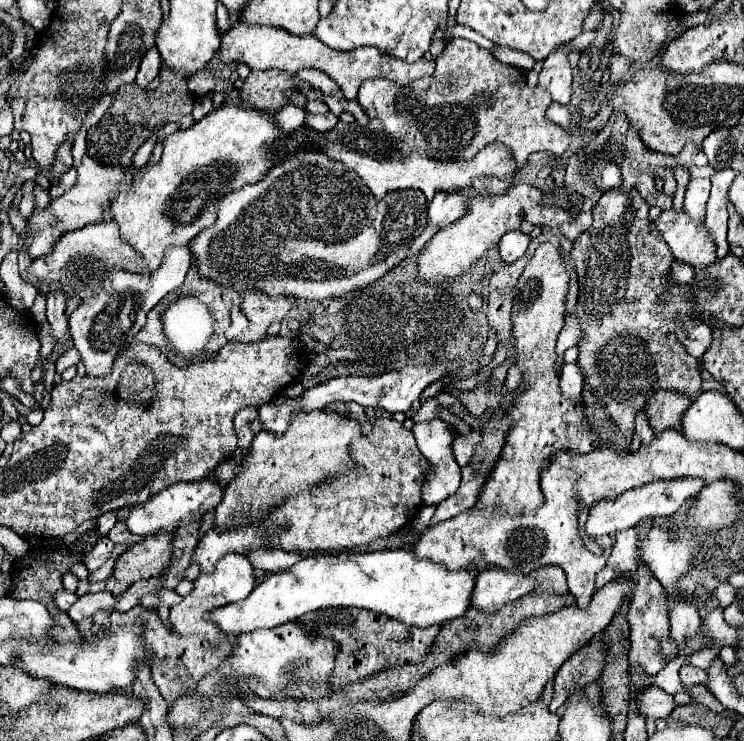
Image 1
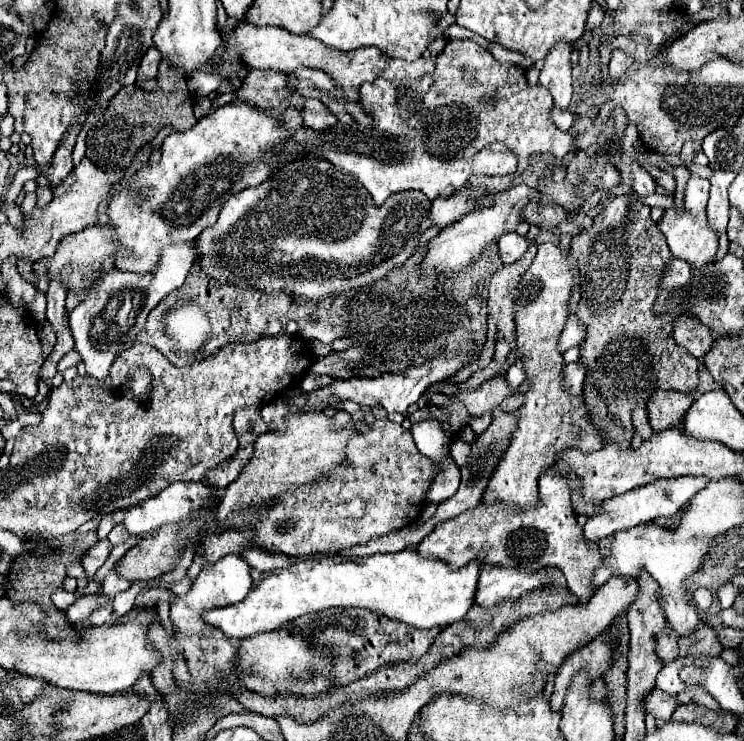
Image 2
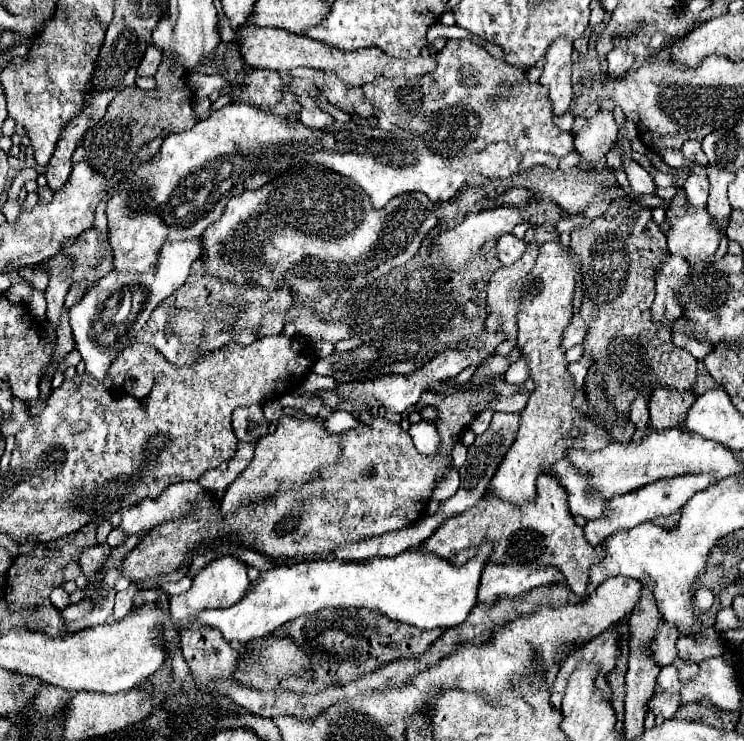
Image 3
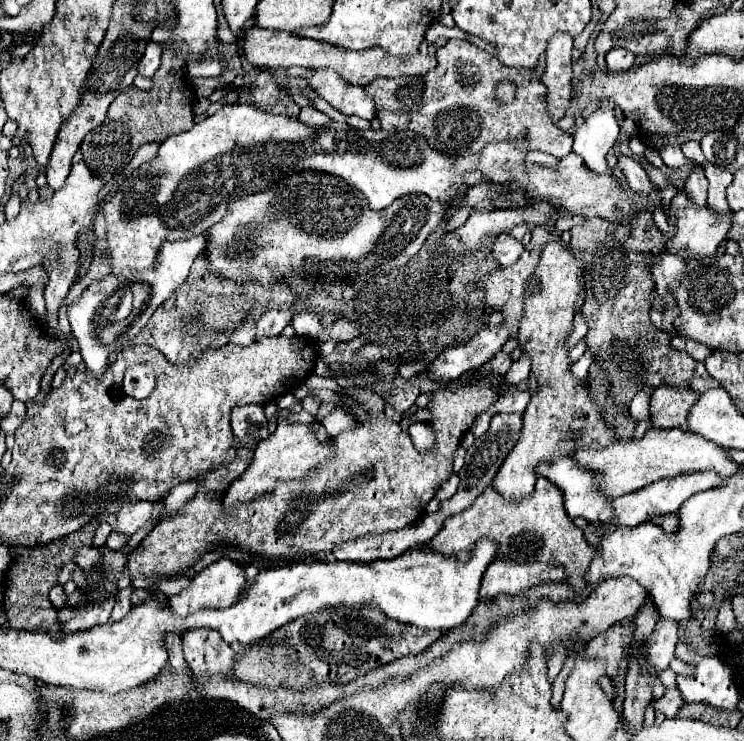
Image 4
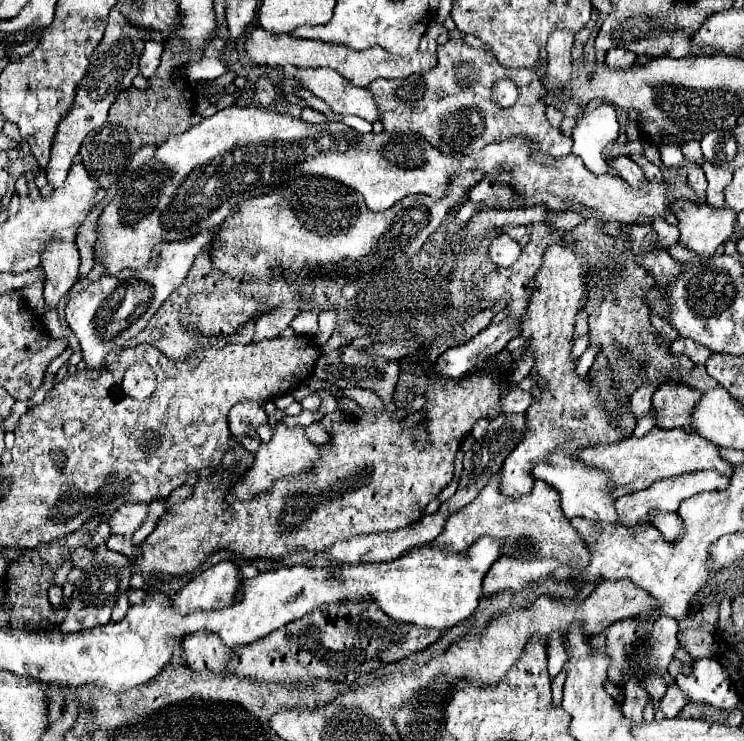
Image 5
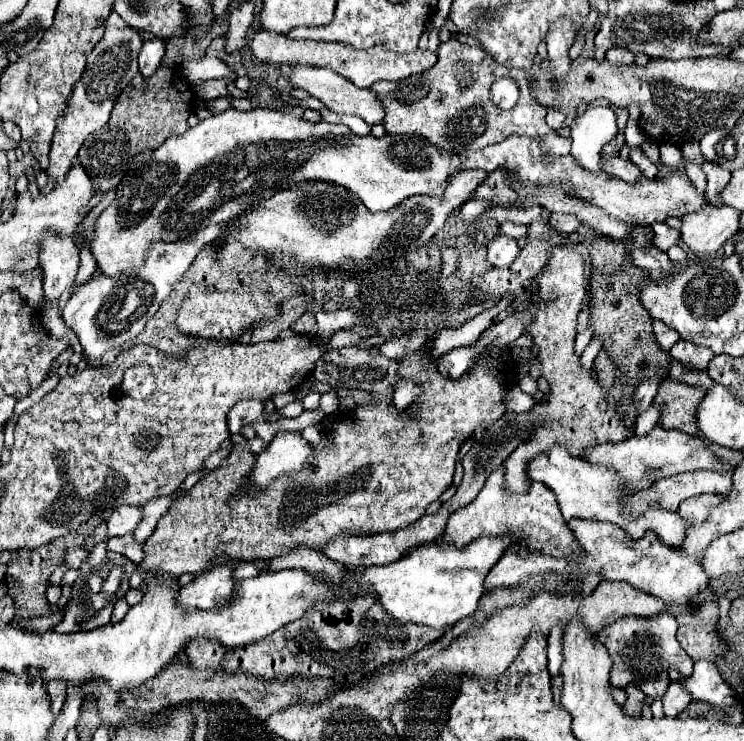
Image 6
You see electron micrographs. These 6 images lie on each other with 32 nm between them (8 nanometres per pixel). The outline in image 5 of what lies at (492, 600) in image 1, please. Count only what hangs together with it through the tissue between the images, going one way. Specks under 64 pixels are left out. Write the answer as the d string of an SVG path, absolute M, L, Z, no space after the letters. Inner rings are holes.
M502 556L486 572L482 584L482 592L484 592L482 596L492 596L496 592L520 592L522 588L546 576L566 580L570 576L570 568L558 560L522 562L510 556Z

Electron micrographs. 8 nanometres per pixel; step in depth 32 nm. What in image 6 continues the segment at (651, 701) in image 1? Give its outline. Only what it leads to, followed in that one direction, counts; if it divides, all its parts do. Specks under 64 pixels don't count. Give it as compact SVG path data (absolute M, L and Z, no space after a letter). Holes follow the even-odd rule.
M672 682L668 686L668 692L662 698L662 708L668 718L676 718L690 702L692 702L692 696L678 682Z

